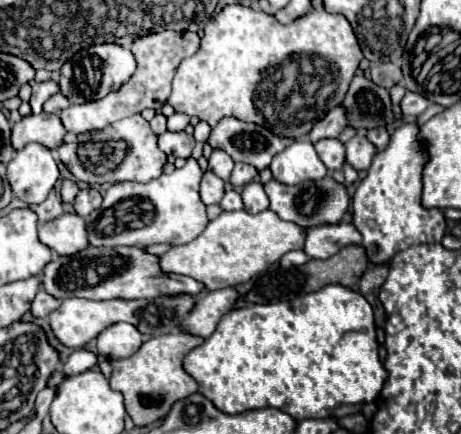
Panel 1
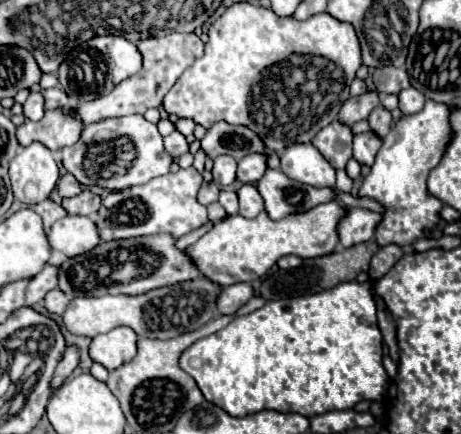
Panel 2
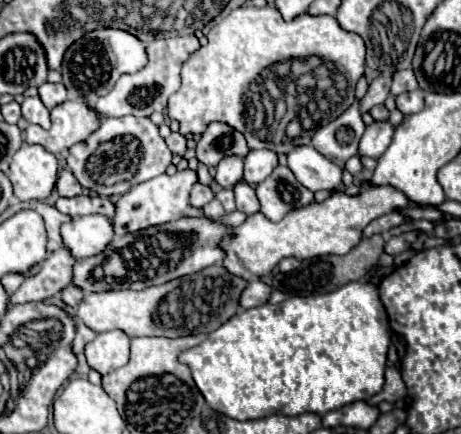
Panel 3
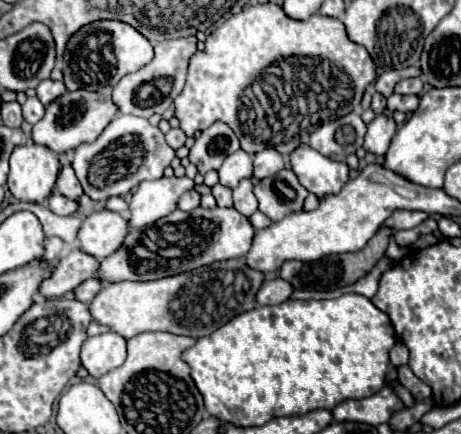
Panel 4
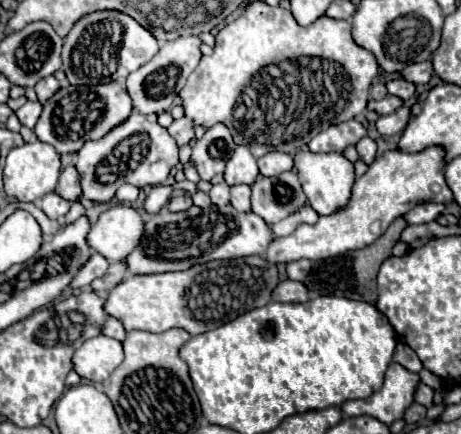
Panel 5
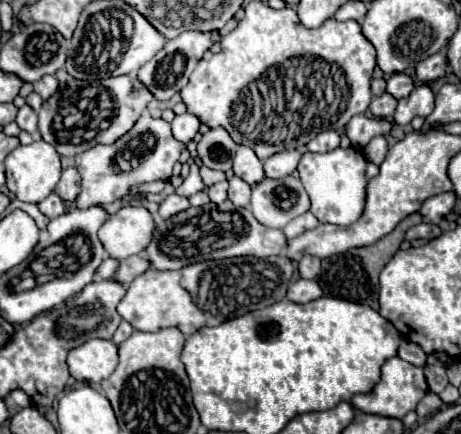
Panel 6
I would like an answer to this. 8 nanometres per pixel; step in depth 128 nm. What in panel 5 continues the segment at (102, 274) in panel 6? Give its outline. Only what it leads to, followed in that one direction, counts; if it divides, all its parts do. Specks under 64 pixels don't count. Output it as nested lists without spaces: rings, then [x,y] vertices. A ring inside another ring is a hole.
[[[92,252],[92,256],[86,260],[86,264],[72,278],[70,288],[86,288],[94,278],[100,278],[106,270],[108,270],[108,260],[104,256],[100,256],[98,252]]]

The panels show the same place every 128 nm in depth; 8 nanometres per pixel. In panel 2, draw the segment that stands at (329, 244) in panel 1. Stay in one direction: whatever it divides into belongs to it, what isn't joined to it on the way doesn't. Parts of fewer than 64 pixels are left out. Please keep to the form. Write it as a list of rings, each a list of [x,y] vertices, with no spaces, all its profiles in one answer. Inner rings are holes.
[[[344,208],[346,214],[340,218],[340,224],[336,226],[340,246],[350,248],[362,242],[368,242],[374,236],[374,230],[380,222],[380,214],[364,208]]]

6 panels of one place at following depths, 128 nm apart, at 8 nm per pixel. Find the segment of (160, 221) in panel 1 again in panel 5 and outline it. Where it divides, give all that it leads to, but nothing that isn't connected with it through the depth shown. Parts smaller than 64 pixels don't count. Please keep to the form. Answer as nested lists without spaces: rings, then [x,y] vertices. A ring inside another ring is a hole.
[[[178,182],[170,184],[170,186],[154,186],[154,188],[148,192],[146,200],[144,200],[144,212],[156,214],[160,208],[164,208],[164,206],[168,204],[168,200],[172,198],[172,194],[174,194],[176,190],[180,190],[180,188],[182,188],[182,186],[180,186]]]

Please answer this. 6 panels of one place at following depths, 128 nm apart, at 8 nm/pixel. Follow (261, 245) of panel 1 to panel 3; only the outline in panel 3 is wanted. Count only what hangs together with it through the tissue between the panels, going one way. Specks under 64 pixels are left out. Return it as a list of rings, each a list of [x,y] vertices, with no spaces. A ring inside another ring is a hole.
[[[368,184],[360,186],[358,196],[346,196],[342,192],[332,194],[324,202],[312,202],[300,210],[288,212],[280,222],[270,222],[264,214],[248,216],[240,226],[232,228],[232,236],[224,236],[220,240],[220,248],[224,248],[222,266],[240,276],[250,280],[252,276],[266,276],[274,270],[274,266],[286,258],[294,256],[298,260],[316,258],[316,256],[330,256],[330,254],[348,254],[362,238],[362,230],[378,216],[394,212],[396,208],[412,206],[402,192],[390,186],[370,188]]]

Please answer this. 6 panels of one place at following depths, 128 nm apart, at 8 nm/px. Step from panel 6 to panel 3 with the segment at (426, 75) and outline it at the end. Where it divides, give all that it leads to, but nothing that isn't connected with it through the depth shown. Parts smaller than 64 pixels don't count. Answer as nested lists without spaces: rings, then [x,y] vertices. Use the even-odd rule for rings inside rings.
[[[378,76],[378,78],[368,86],[366,96],[360,100],[360,114],[368,112],[368,110],[370,110],[372,106],[376,106],[376,104],[384,104],[384,100],[386,100],[388,94],[390,94],[390,82],[392,82],[390,76]]]

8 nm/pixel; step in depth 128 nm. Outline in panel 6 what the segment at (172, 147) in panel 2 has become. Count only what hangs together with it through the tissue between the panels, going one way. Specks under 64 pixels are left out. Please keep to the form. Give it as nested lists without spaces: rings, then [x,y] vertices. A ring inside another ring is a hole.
[[[182,114],[172,120],[172,134],[176,140],[188,144],[198,134],[198,126],[200,126],[200,120],[196,120],[196,116]]]

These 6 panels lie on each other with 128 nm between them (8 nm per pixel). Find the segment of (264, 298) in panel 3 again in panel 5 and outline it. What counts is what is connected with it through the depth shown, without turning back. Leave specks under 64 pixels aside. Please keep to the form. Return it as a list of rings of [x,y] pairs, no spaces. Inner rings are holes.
[[[282,280],[276,286],[276,292],[272,292],[272,302],[306,302],[308,290],[302,282],[294,280]]]

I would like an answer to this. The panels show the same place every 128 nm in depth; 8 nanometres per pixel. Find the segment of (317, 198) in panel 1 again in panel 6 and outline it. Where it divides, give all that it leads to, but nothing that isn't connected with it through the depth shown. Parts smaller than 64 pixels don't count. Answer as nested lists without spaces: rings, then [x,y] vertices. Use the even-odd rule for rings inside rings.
[[[286,176],[286,178],[280,178],[280,180],[264,178],[262,182],[252,186],[252,206],[250,206],[250,210],[260,224],[270,226],[270,228],[284,228],[292,218],[310,210],[310,200],[308,200],[308,194],[306,194],[302,182],[296,176]]]

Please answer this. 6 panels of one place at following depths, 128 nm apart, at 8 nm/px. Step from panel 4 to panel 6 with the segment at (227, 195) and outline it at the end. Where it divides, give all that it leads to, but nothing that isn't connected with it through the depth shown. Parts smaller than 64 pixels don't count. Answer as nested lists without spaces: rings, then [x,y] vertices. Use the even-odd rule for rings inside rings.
[[[218,182],[208,188],[208,196],[214,204],[222,204],[226,202],[226,190],[228,190],[228,182]]]

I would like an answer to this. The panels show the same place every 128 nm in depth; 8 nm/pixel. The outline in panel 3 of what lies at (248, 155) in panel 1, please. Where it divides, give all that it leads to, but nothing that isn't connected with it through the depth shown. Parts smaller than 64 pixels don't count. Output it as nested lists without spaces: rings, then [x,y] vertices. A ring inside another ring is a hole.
[[[212,122],[196,144],[196,158],[206,166],[216,166],[222,156],[246,156],[248,146],[240,132],[224,122]]]

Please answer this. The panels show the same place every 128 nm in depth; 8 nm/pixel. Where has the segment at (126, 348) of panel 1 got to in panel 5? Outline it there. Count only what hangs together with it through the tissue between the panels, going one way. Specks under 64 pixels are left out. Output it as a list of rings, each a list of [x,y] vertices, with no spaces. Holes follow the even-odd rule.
[[[98,336],[86,340],[76,352],[74,352],[74,368],[76,372],[90,380],[90,382],[102,382],[106,380],[116,366],[124,360],[122,344],[108,336]]]

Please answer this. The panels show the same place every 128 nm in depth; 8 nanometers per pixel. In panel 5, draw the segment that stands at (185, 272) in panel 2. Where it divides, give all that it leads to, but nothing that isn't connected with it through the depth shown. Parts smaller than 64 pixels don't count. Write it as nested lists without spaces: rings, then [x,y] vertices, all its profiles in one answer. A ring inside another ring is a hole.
[[[230,204],[228,206],[210,206],[206,210],[192,206],[186,212],[172,214],[162,210],[144,220],[144,236],[140,244],[124,258],[128,272],[132,274],[164,274],[176,270],[188,270],[194,264],[204,264],[210,260],[230,260],[258,254],[262,256],[272,242],[274,234],[270,226],[260,220],[254,212],[240,214]]]

